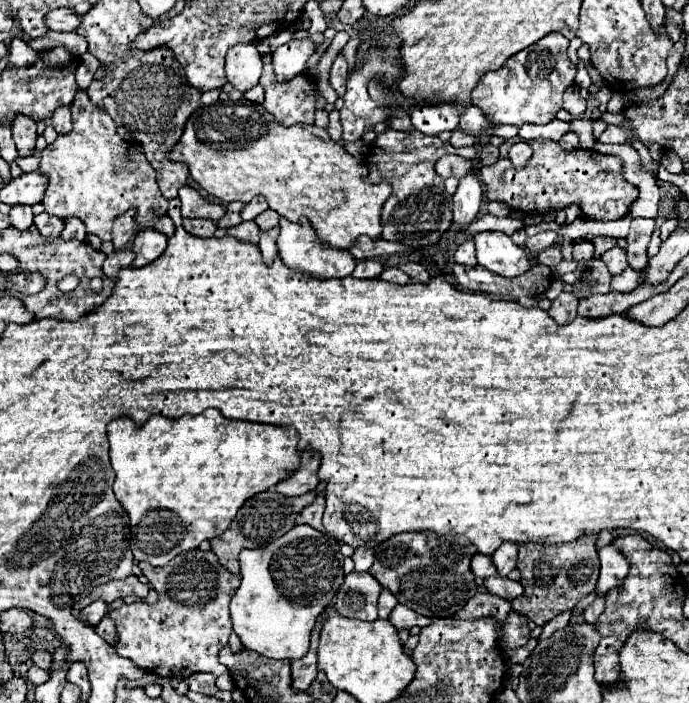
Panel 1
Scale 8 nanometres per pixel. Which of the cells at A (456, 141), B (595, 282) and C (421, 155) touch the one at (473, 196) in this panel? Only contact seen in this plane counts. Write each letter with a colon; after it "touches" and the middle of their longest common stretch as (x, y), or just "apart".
A: apart
B: apart
C: touches (452, 209)

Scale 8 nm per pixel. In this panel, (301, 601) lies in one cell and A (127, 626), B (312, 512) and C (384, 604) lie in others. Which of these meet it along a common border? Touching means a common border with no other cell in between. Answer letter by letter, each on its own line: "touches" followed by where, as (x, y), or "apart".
A: touches (229, 603)
B: touches (311, 526)
C: apart

